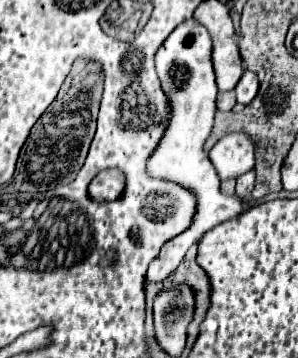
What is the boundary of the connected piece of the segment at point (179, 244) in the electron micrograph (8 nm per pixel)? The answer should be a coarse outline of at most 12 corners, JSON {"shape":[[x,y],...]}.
{"shape":[[180,24],[156,54],[172,104],[148,174],[190,188],[192,226],[162,246],[148,282],[240,216],[202,150],[216,112],[208,30]]}

